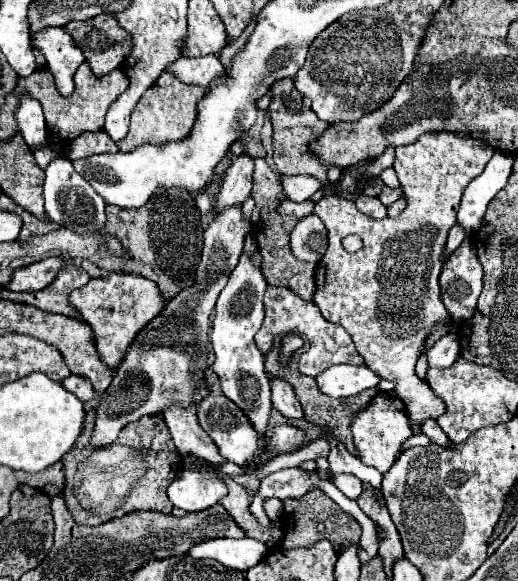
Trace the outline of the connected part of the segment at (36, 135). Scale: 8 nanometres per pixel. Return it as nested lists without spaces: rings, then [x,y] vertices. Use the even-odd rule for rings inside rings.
[[[24,97],[20,99],[20,107],[16,113],[20,131],[24,141],[32,147],[32,149],[40,149],[44,145],[48,145],[48,133],[46,133],[46,123],[44,123],[44,115],[40,109],[40,103],[32,97]]]

